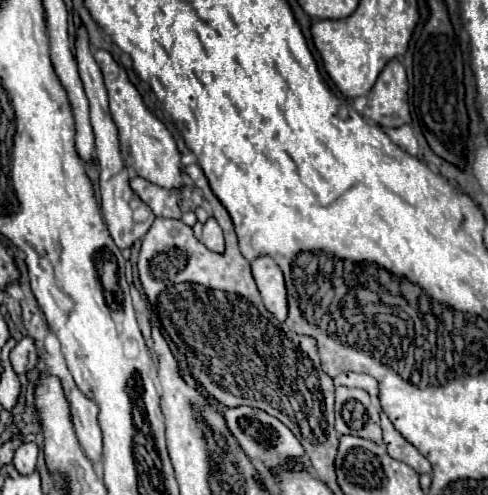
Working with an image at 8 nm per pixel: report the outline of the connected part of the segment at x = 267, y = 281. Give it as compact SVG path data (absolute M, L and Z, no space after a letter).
M258 256L250 262L250 266L266 310L272 312L280 322L284 322L288 312L286 312L286 286L282 270L270 256Z

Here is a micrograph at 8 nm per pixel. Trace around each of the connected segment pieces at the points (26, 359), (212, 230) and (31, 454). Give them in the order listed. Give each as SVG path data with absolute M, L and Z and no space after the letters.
M24 336L10 352L10 362L16 374L26 374L38 364L38 350L30 336Z
M208 218L204 224L204 232L202 232L202 244L214 252L224 252L224 236L222 236L222 228L218 226L218 222L214 218Z
M22 444L22 446L18 446L12 464L20 474L32 474L36 470L36 458L38 458L38 446Z

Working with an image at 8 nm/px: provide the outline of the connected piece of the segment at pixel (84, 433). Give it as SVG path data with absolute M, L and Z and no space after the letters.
M78 388L68 392L68 400L70 400L72 422L74 422L80 446L84 448L86 456L92 462L98 462L102 458L102 432L98 428L98 406L86 396L82 396Z

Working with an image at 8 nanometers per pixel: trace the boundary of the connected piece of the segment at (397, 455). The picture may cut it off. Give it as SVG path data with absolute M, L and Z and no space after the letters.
M380 412L380 418L382 418L382 432L384 432L384 444L388 448L388 454L394 460L412 466L418 474L430 474L432 472L430 462L406 438L402 438L402 434L392 426L392 422L384 412Z

